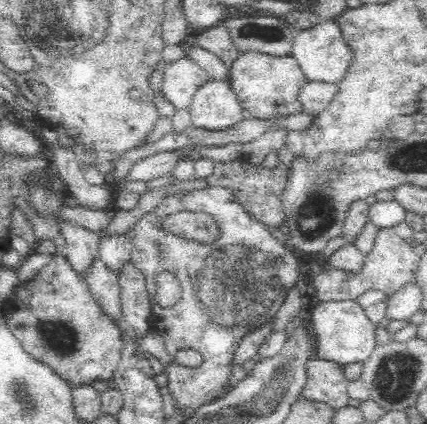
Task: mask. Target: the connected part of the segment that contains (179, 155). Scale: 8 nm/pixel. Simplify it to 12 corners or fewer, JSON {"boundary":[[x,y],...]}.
{"boundary":[[189,148],[160,152],[134,163],[126,180],[168,176],[180,160],[205,159]]}

